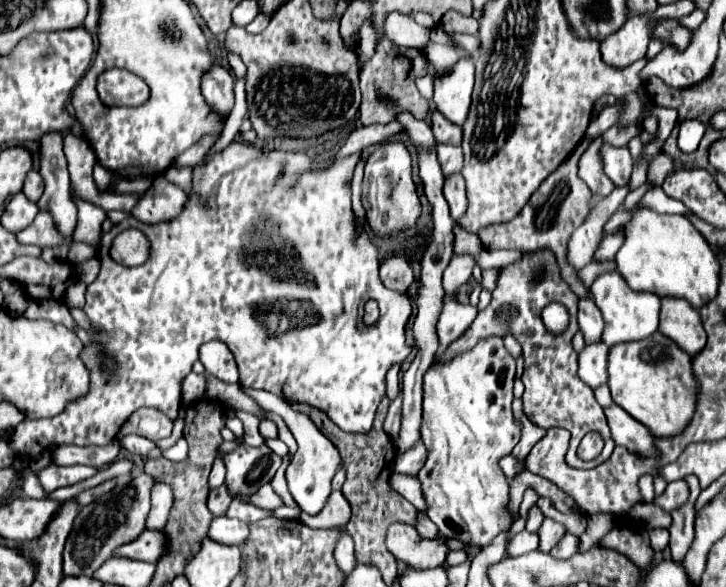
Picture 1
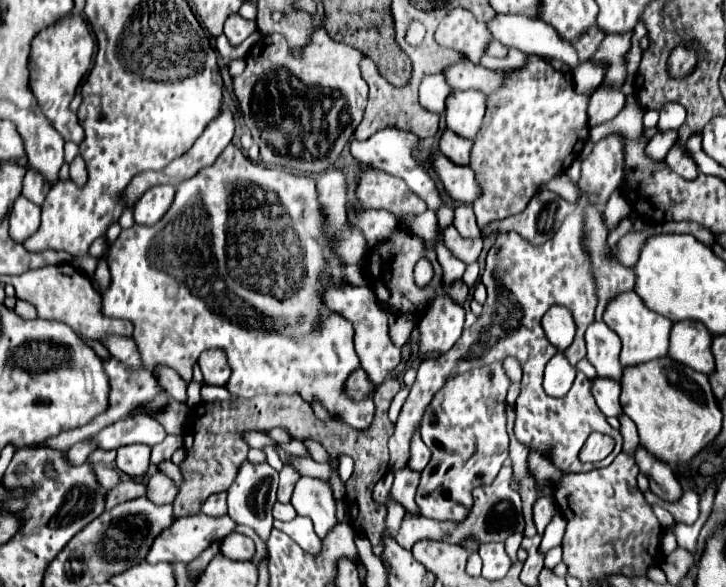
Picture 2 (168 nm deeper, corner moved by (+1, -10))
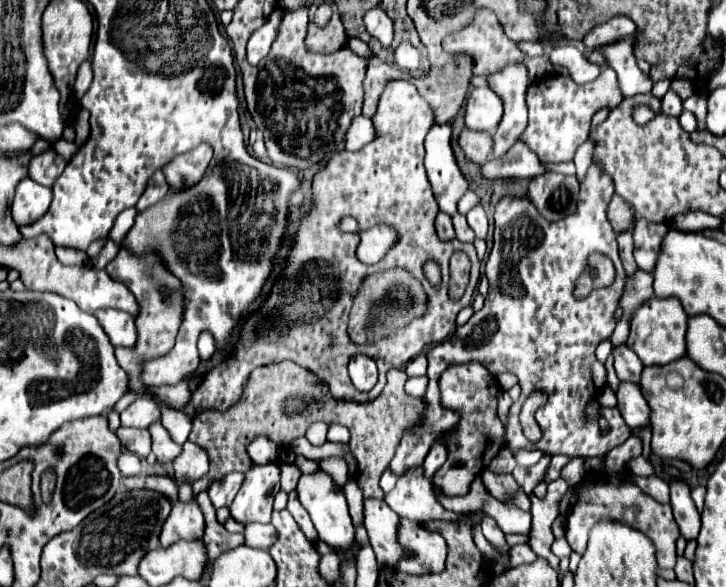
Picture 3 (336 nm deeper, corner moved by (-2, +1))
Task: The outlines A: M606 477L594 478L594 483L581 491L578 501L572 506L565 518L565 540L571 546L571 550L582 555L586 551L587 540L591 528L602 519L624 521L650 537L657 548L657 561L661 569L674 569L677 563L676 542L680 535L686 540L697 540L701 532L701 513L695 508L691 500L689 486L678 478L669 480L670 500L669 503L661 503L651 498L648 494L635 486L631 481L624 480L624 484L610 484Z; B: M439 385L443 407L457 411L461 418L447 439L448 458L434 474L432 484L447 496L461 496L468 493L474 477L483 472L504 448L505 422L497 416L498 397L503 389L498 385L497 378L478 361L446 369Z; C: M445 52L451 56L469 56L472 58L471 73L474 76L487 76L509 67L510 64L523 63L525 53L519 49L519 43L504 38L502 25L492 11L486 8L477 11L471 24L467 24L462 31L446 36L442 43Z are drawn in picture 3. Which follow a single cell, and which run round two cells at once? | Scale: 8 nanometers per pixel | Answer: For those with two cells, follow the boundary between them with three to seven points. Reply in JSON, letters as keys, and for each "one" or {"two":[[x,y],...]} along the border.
{"A":{"two":[[669,502],[673,518],[681,534]]},"B":"one","C":"one"}

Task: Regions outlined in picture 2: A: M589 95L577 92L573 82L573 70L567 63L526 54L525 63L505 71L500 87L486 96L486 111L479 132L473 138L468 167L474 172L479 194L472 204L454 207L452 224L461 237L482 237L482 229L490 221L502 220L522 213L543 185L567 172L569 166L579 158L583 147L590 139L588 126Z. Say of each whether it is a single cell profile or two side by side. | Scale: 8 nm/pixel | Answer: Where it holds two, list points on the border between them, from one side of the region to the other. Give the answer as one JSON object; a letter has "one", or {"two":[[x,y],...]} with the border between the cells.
{"A":{"two":[[472,204],[471,208],[476,224],[481,230]]}}

